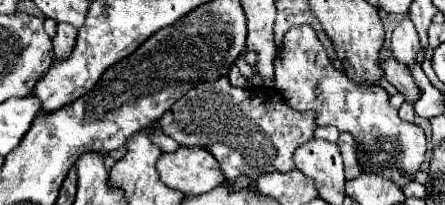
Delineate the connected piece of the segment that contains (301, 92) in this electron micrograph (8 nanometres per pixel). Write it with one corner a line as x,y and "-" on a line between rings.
291,28
283,44
283,60
275,64
275,88
297,112
313,110
317,126
335,126
349,132
357,142
357,158
365,174
381,174
397,186
411,182
411,176
425,160
425,134
419,126
399,118
389,106
389,94
381,86
361,86
335,70
313,28

